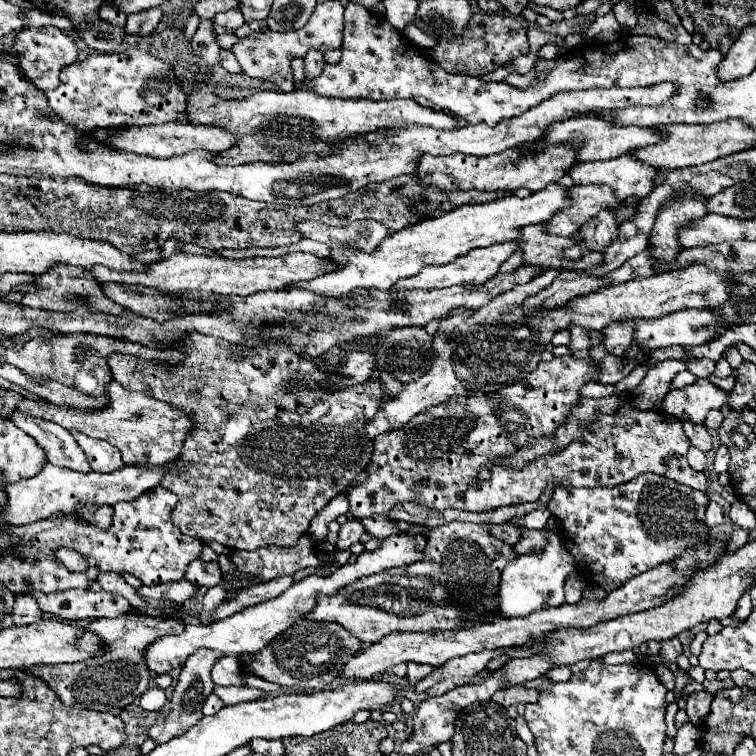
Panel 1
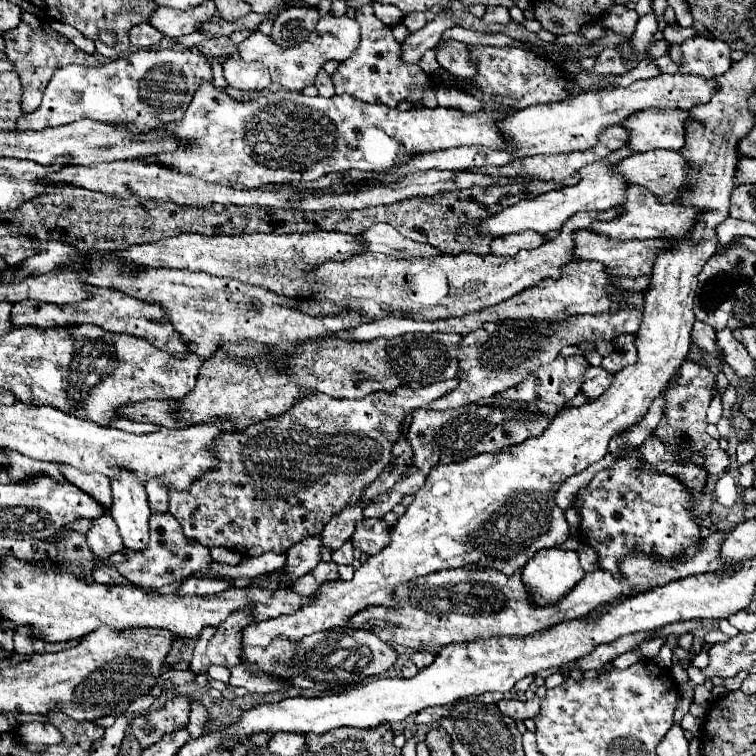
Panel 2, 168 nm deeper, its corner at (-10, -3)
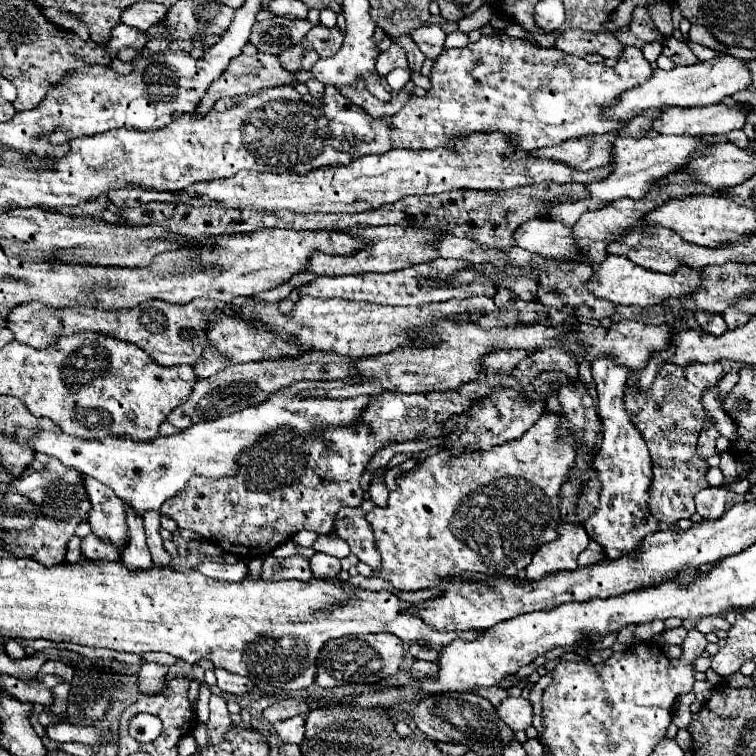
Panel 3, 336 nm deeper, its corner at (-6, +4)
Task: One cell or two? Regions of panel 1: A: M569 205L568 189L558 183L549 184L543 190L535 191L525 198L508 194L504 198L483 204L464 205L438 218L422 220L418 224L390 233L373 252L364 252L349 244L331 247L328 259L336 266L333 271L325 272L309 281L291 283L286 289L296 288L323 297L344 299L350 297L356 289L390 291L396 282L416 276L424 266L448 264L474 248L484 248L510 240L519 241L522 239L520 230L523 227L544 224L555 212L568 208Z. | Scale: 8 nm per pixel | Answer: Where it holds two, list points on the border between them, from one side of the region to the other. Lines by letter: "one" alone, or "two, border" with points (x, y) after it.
A: one

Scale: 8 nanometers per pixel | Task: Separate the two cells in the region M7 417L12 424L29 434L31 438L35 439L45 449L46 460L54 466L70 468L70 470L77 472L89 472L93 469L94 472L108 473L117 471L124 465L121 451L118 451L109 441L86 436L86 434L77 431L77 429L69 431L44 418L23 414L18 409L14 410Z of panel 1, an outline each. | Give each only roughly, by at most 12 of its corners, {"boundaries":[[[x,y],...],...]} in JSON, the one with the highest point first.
{"boundaries":[[[18,409],[7,417],[45,449],[48,463],[92,470],[69,430]],[[70,433],[94,472],[124,465],[121,451],[109,441]]]}

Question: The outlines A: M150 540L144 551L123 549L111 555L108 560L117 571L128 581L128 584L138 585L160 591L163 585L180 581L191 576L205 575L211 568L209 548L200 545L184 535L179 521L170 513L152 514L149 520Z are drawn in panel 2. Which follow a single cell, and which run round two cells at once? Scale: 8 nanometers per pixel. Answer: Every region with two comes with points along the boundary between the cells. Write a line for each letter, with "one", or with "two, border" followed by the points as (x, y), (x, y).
A: one

